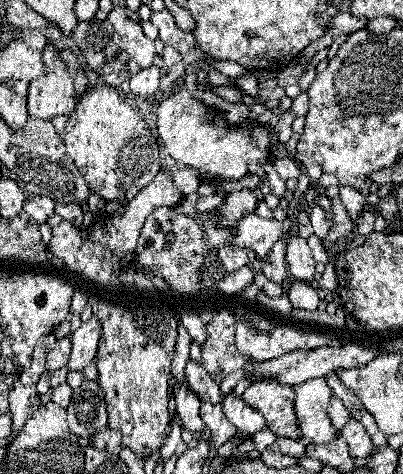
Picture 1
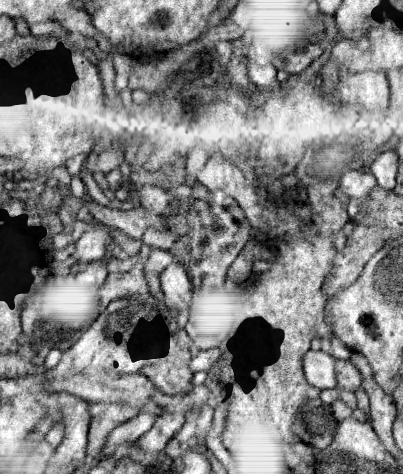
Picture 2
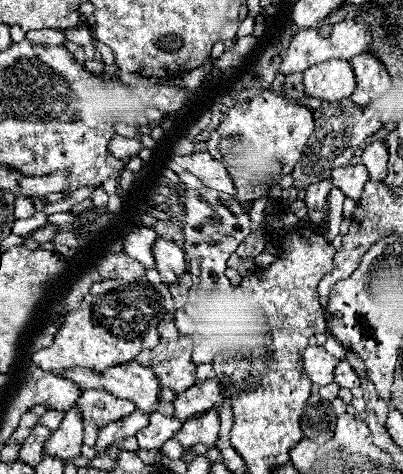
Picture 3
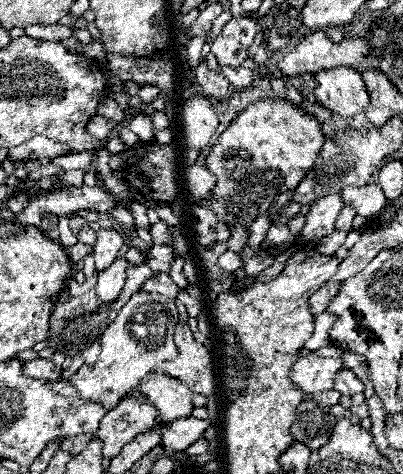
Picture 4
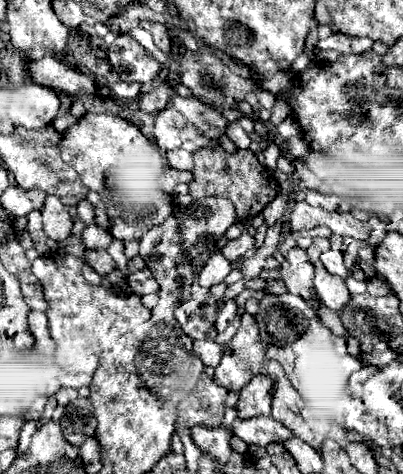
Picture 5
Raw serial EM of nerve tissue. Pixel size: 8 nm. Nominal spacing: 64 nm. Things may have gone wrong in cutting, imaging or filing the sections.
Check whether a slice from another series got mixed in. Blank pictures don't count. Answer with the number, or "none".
none

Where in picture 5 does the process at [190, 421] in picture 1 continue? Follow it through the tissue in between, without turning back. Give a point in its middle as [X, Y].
[212, 442]

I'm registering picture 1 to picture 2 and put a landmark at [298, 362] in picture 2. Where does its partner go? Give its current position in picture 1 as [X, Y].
[102, 329]

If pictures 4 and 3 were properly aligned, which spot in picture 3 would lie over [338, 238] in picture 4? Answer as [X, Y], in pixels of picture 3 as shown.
[333, 228]

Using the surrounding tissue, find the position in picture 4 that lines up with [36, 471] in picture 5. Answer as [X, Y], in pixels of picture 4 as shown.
[363, 470]

